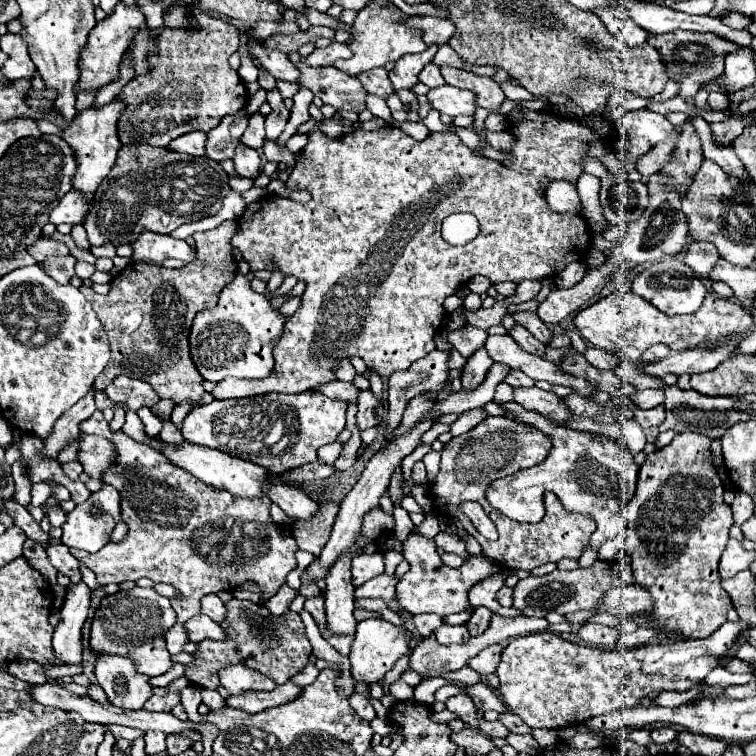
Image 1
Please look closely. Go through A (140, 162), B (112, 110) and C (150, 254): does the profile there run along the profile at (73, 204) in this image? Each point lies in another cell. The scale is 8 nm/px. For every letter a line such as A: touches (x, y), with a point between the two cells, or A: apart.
A: touches (87, 212)
B: touches (81, 193)
C: apart

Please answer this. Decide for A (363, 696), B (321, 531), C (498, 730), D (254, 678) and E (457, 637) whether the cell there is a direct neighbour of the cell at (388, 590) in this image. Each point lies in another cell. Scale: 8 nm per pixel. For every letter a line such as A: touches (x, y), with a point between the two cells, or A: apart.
A: apart
B: apart
C: apart
D: apart
E: apart

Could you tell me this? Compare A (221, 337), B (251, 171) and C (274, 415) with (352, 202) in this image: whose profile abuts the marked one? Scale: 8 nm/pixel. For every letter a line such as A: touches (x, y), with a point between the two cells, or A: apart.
A: touches (272, 358)
B: apart
C: touches (265, 393)

